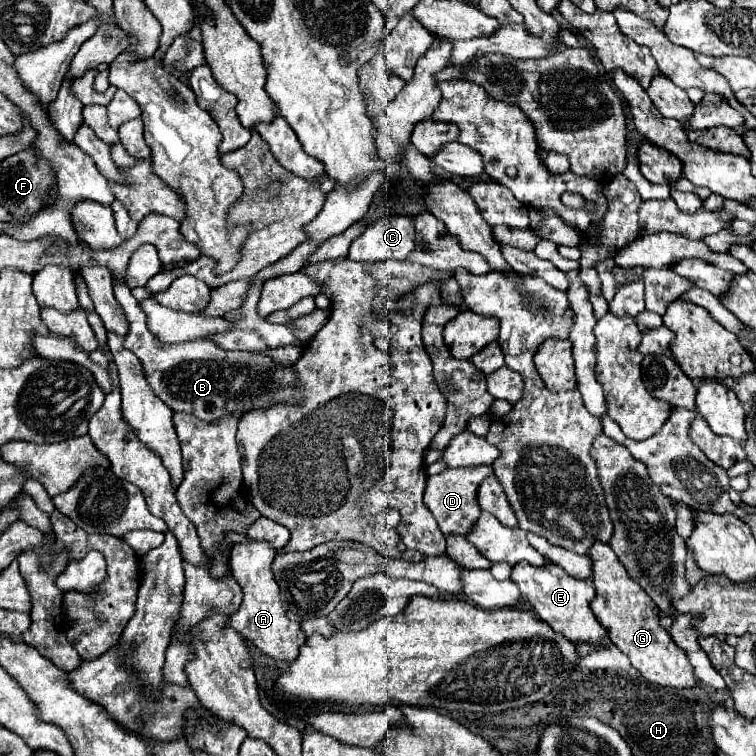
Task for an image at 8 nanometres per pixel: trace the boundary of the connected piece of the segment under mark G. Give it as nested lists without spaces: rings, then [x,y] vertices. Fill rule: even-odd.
[[[594,542],[592,550],[588,550],[594,572],[592,582],[596,588],[596,596],[590,602],[590,608],[598,622],[608,630],[608,638],[614,646],[618,646],[632,662],[632,666],[652,684],[672,686],[672,688],[692,688],[698,684],[692,674],[692,666],[686,660],[686,652],[676,646],[668,630],[662,626],[658,606],[650,600],[650,596],[630,578],[614,550],[604,542]]]

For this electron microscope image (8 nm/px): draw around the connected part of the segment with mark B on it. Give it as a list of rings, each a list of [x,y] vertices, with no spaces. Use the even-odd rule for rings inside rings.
[[[116,278],[114,296],[118,302],[124,302],[124,312],[130,322],[130,332],[124,340],[124,348],[132,350],[140,358],[154,394],[174,412],[188,412],[204,422],[214,422],[234,410],[248,412],[268,408],[276,402],[292,400],[296,382],[292,366],[282,370],[280,364],[274,364],[260,352],[230,352],[204,338],[182,344],[166,344],[164,348],[160,348],[160,340],[148,330],[146,316],[140,310],[138,300],[130,294],[130,288],[124,282],[116,282]]]

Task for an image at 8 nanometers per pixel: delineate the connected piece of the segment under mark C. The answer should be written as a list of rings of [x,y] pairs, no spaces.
[[[386,214],[366,228],[350,246],[350,260],[384,262],[388,258],[406,260],[414,250],[412,214]]]

